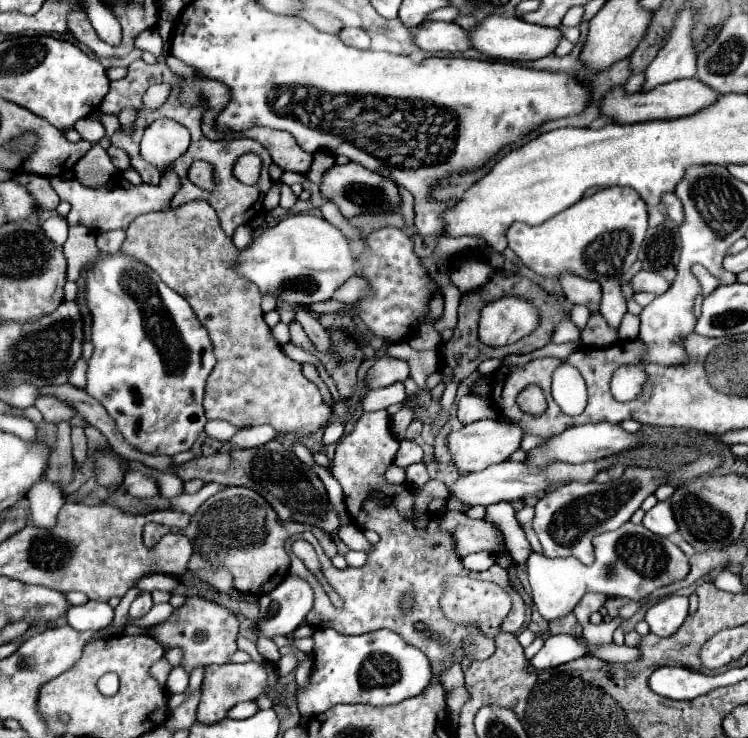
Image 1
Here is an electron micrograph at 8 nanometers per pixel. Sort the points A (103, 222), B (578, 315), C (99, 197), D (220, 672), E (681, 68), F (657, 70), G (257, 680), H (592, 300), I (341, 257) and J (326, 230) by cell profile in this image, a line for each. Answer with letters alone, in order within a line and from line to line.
A C
B
D G
E F
H
I J

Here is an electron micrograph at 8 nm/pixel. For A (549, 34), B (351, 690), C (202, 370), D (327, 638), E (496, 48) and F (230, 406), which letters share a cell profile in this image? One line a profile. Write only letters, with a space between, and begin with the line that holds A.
A E
B D
C
F

